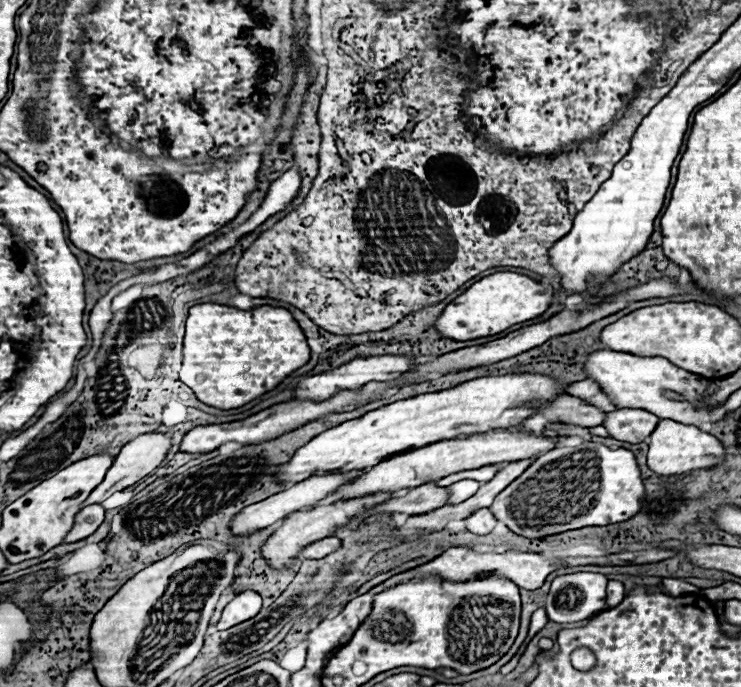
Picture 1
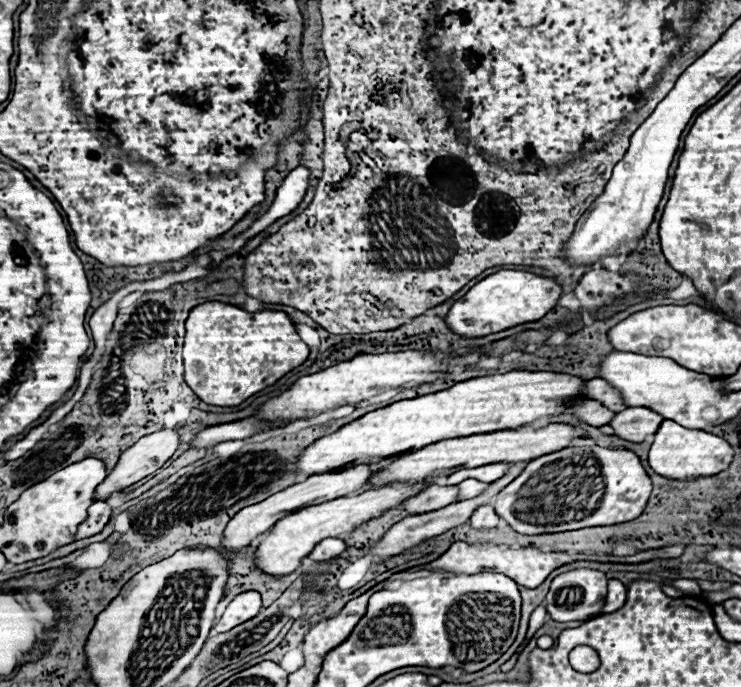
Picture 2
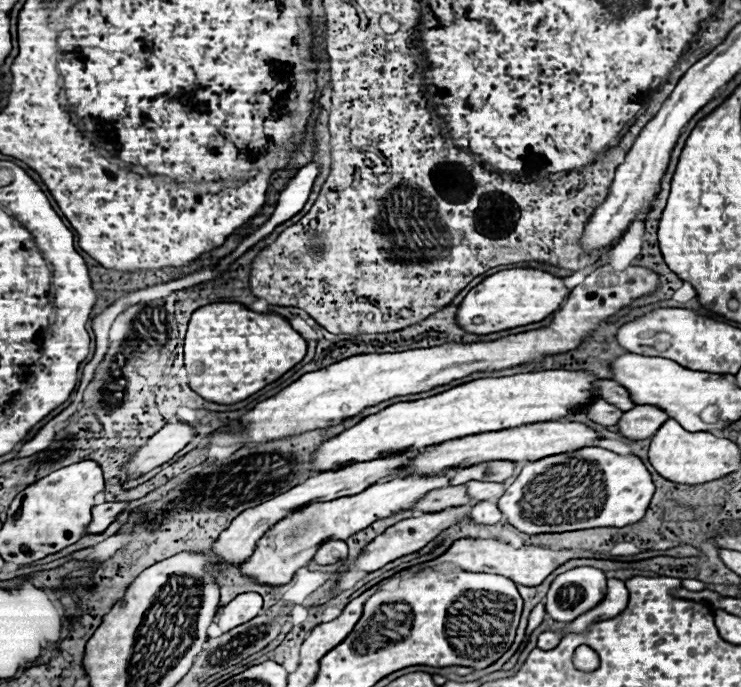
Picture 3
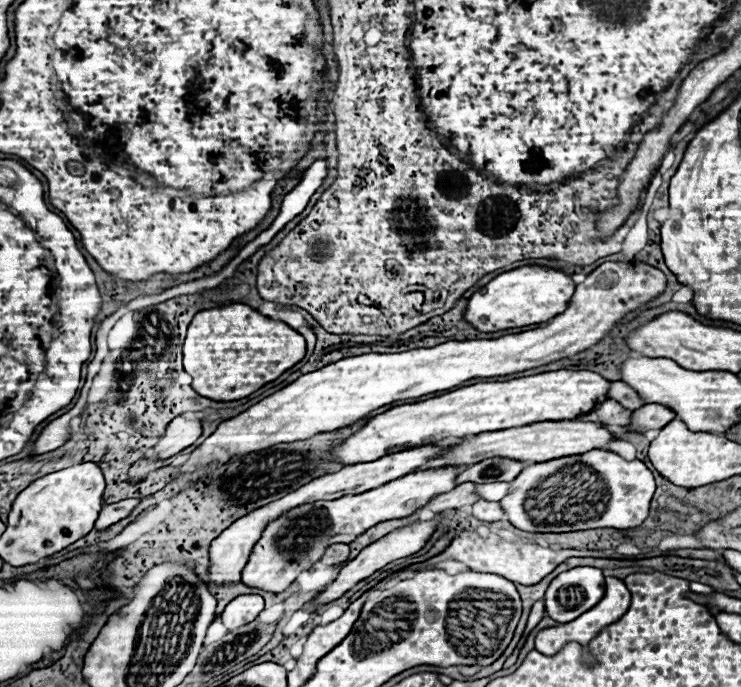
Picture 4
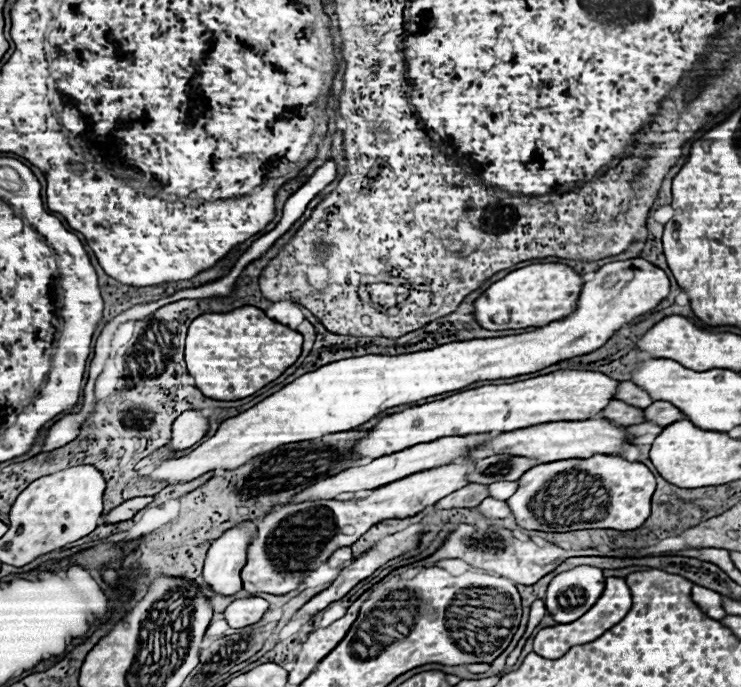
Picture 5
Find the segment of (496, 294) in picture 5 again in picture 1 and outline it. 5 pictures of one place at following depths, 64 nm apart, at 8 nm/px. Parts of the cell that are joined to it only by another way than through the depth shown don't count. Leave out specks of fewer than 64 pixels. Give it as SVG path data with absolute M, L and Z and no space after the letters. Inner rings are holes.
M496 272L478 280L462 296L452 300L444 314L436 320L436 328L440 334L448 334L448 338L474 340L482 336L494 336L514 324L542 316L552 304L552 298L552 286L544 286L538 280L518 272Z

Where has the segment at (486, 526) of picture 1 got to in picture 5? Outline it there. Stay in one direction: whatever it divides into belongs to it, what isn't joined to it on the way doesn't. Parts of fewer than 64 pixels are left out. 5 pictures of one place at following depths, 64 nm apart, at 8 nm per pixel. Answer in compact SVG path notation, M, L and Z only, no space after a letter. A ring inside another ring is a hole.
M486 498L478 510L488 516L488 518L508 518L512 512L508 508L508 504L504 500L496 500L496 498Z

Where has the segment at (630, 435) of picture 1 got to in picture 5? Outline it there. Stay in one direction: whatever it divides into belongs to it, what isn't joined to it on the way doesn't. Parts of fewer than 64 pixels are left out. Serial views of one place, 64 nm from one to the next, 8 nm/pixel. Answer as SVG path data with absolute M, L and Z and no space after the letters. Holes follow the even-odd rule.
M654 402L652 406L648 406L646 412L646 420L660 424L660 426L668 426L680 418L686 418L676 406L672 406L670 402Z

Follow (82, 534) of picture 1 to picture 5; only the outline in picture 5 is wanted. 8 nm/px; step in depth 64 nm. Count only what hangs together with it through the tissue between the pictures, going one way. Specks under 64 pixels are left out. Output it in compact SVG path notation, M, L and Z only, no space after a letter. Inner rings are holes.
M142 496L142 498L126 500L124 504L120 504L118 508L114 508L114 510L106 516L104 524L116 524L116 522L122 522L122 520L130 520L130 518L134 518L134 514L140 512L142 508L146 508L152 500L154 500L154 496Z

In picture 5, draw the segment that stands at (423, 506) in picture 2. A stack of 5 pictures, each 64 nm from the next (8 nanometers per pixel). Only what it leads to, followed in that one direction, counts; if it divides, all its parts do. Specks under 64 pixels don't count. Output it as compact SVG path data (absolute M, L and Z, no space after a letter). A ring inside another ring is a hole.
M468 484L452 494L448 494L446 498L438 500L436 508L474 508L478 506L484 498L488 498L488 486L484 484Z

